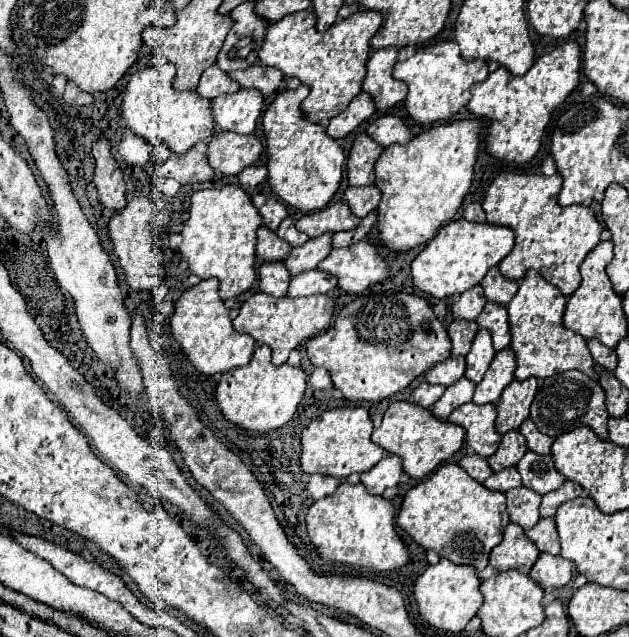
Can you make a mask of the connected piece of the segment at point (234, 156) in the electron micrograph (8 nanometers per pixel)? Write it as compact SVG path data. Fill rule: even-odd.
M223 132L223 136L211 136L207 158L215 172L235 176L243 168L255 164L263 150L265 148L255 134L239 136L237 132Z

